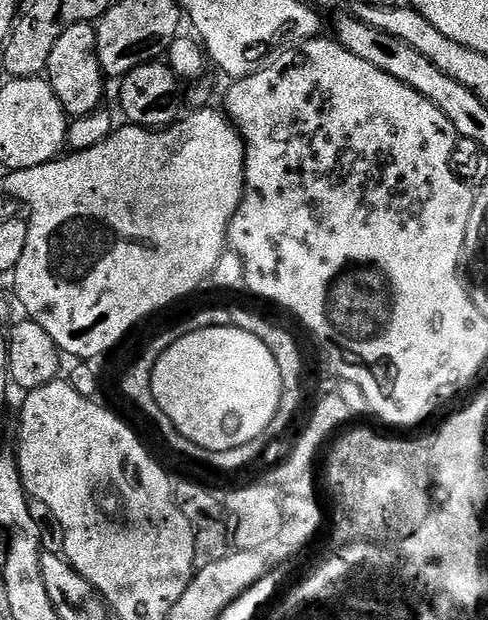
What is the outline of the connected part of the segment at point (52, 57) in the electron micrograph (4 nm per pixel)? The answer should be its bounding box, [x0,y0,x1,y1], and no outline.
[45,23,105,116]

